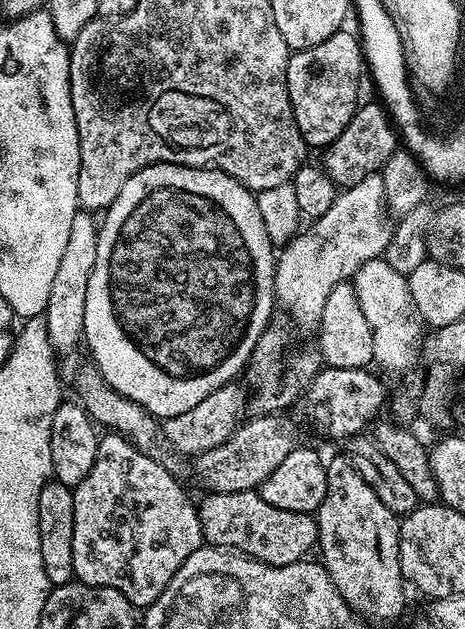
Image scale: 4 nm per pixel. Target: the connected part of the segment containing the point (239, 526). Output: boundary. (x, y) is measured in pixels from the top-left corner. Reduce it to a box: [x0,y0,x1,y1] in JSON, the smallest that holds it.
[199,490,320,566]

